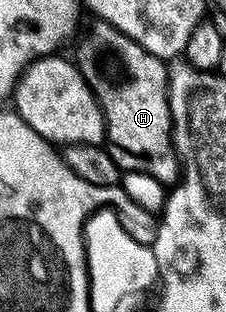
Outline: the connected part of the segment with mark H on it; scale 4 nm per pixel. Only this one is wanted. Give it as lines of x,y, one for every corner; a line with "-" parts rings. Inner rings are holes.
96,21
93,24
84,36
81,34
75,40
74,62
104,114
104,138
110,157
114,157
121,172
150,173
150,177
159,183
175,184
181,169
180,158
176,156
176,147
172,143
169,64
146,53
142,45
109,23

